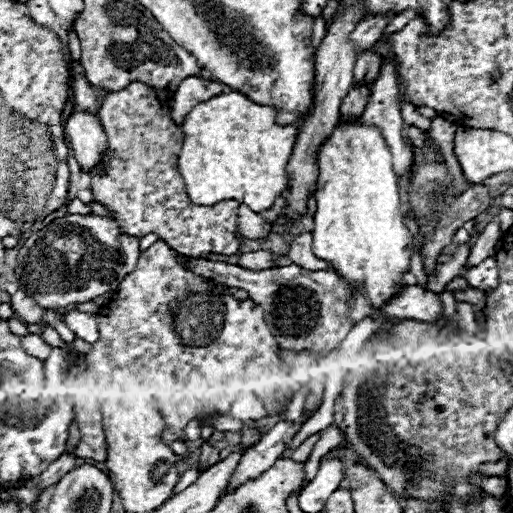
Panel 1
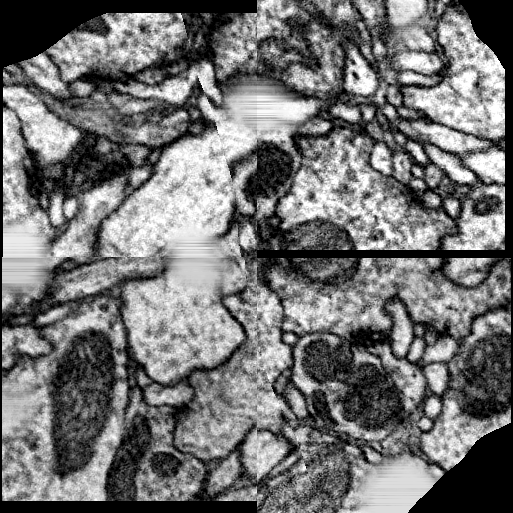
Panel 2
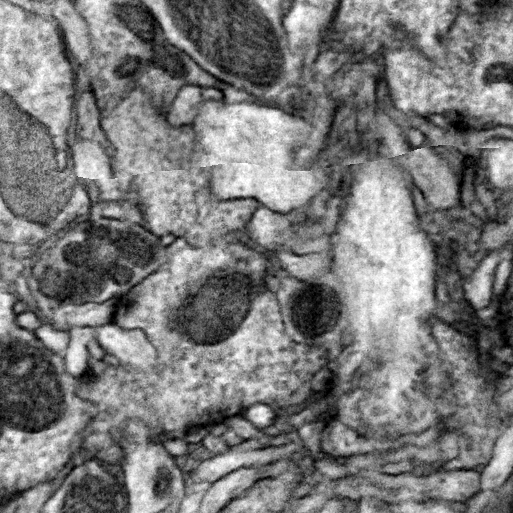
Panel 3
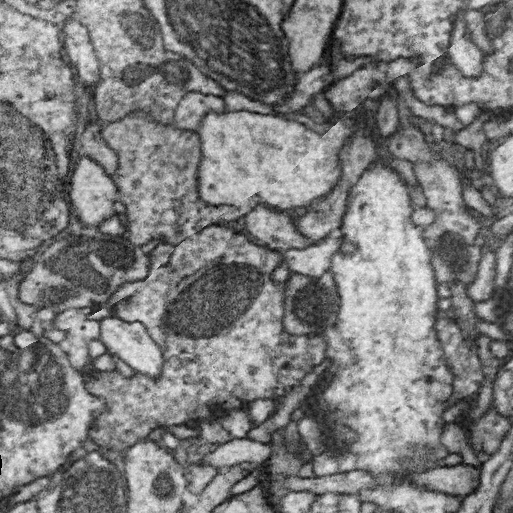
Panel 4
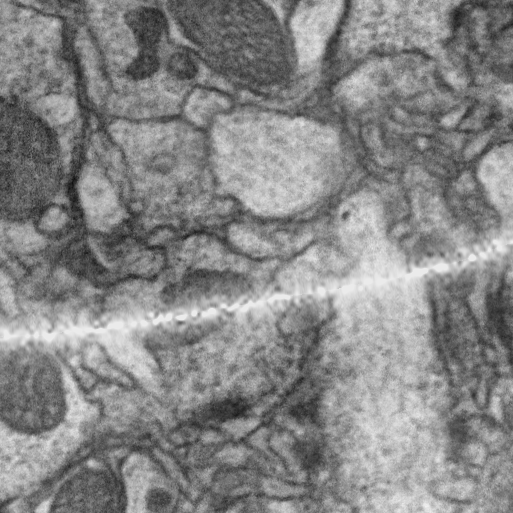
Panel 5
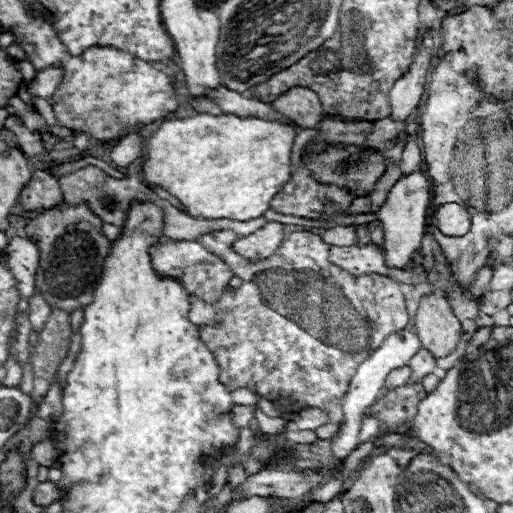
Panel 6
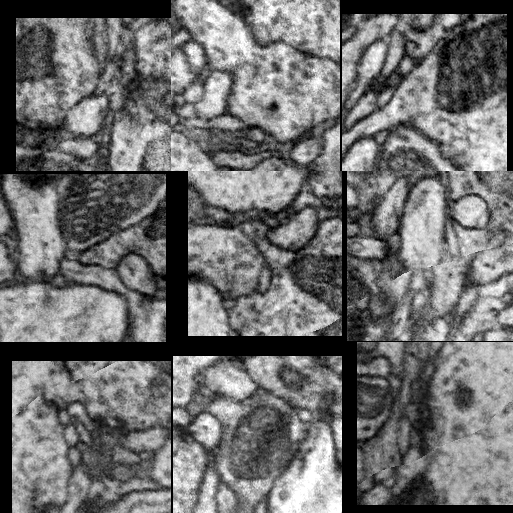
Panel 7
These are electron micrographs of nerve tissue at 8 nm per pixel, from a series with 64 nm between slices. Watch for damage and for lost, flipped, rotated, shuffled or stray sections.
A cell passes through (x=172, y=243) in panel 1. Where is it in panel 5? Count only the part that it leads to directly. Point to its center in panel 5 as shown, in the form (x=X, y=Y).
(x=184, y=198)

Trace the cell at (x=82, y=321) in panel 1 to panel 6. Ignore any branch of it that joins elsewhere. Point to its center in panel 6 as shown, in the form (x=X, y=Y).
(x=397, y=349)

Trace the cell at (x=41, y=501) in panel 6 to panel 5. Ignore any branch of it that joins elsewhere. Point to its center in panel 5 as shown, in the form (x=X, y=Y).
(x=465, y=489)

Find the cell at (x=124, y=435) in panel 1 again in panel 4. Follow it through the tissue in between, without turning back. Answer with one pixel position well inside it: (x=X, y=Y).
(x=156, y=482)

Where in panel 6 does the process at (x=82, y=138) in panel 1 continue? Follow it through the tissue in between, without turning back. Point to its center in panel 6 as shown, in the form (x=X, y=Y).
(x=403, y=214)

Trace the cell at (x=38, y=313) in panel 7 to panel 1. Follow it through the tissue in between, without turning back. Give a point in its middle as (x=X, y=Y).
(x=232, y=150)

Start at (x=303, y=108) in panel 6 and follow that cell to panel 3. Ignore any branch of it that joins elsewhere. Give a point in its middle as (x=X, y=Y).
(x=184, y=109)

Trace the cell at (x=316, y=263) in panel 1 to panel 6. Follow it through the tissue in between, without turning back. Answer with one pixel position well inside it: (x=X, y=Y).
(x=259, y=245)

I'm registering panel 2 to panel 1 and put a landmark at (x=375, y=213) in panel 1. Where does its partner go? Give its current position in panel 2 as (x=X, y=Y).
(x=158, y=201)

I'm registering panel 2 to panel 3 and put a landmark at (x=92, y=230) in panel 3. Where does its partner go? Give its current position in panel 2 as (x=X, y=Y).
(x=323, y=405)

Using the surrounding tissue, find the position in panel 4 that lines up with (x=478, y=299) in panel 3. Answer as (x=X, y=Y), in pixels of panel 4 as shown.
(x=478, y=293)

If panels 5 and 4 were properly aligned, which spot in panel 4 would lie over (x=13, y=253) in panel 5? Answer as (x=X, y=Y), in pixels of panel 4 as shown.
(x=8, y=259)

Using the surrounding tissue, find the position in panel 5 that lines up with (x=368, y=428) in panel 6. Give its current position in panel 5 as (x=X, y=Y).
(x=150, y=427)

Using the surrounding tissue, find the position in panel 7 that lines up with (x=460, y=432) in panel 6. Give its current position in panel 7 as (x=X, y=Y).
(x=440, y=110)

